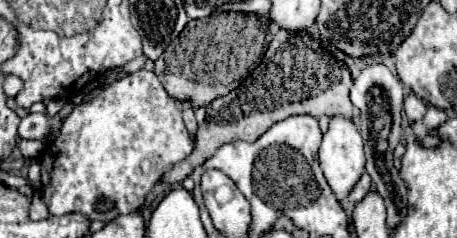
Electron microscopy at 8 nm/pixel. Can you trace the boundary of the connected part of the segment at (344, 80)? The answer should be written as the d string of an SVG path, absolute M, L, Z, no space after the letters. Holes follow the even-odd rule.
M279 30L273 36L261 64L249 74L249 78L245 78L239 88L231 90L221 98L215 98L207 106L207 120L197 128L197 144L193 154L189 154L185 160L175 164L163 176L163 180L171 184L183 182L197 166L201 166L209 156L213 156L213 152L221 144L227 144L239 138L253 142L265 130L269 130L275 122L289 116L309 114L309 116L321 118L321 116L341 114L345 118L353 118L358 111L351 106L349 88L351 88L351 72L337 58L337 54L323 48L321 42L317 44L309 36L309 32ZM315 50L323 50L323 56L319 56ZM321 70L323 70L323 76L321 76ZM317 72L319 72L319 78L317 78Z

